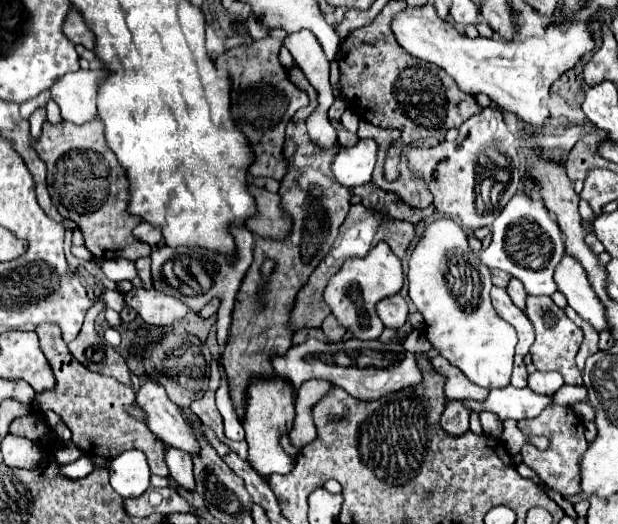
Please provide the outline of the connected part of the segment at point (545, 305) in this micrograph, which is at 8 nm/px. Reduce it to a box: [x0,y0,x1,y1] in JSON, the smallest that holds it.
[526,297,584,385]

